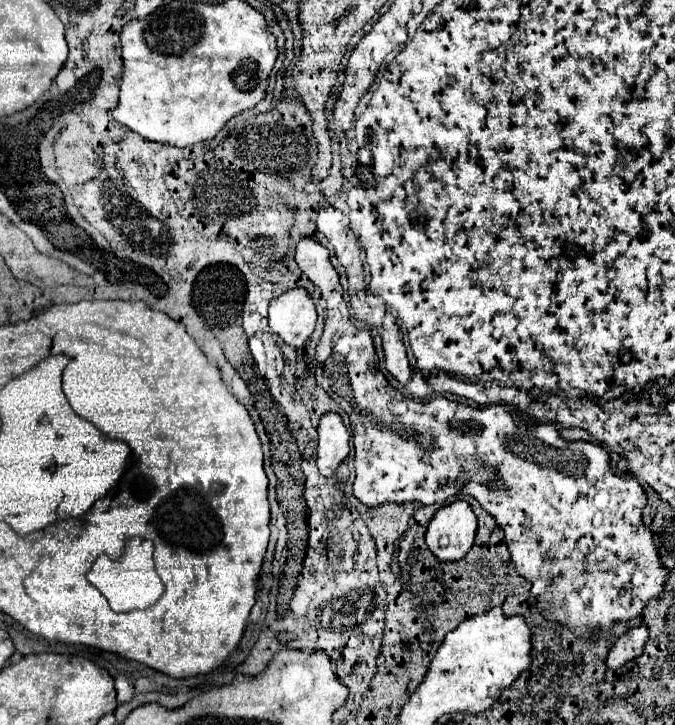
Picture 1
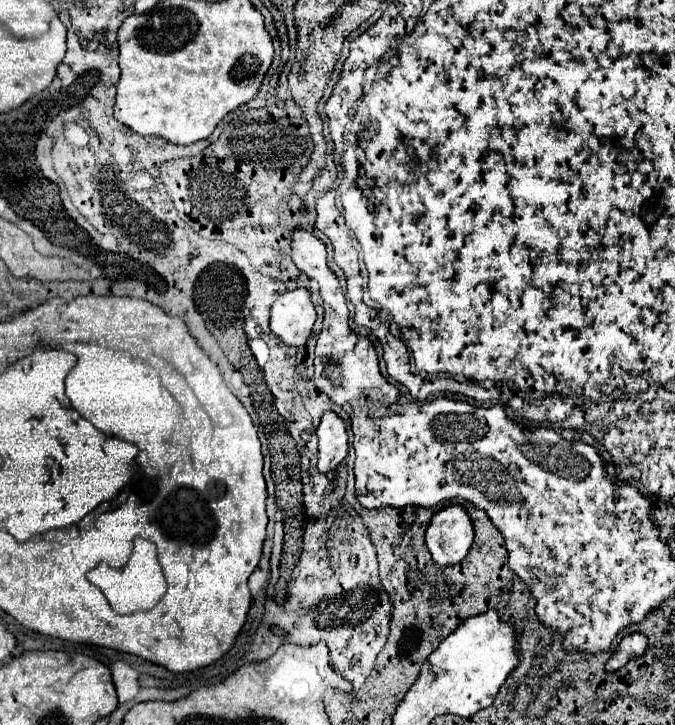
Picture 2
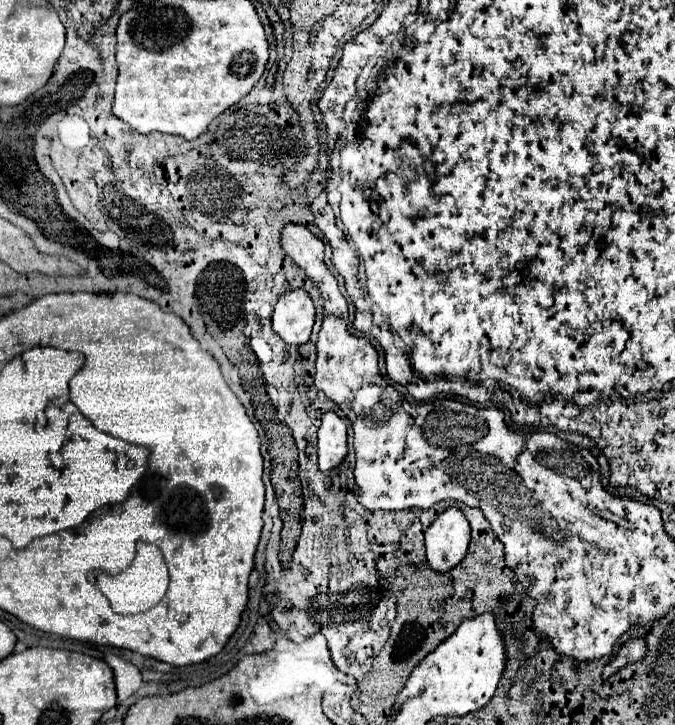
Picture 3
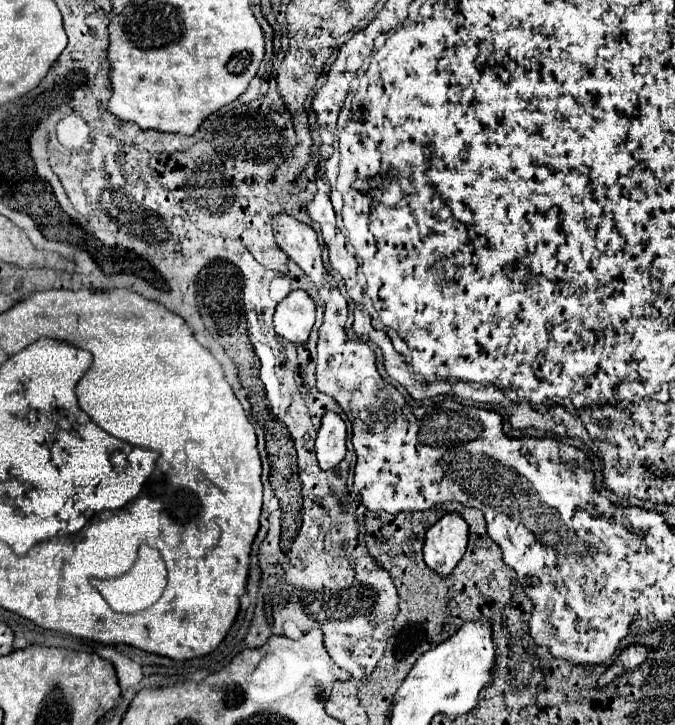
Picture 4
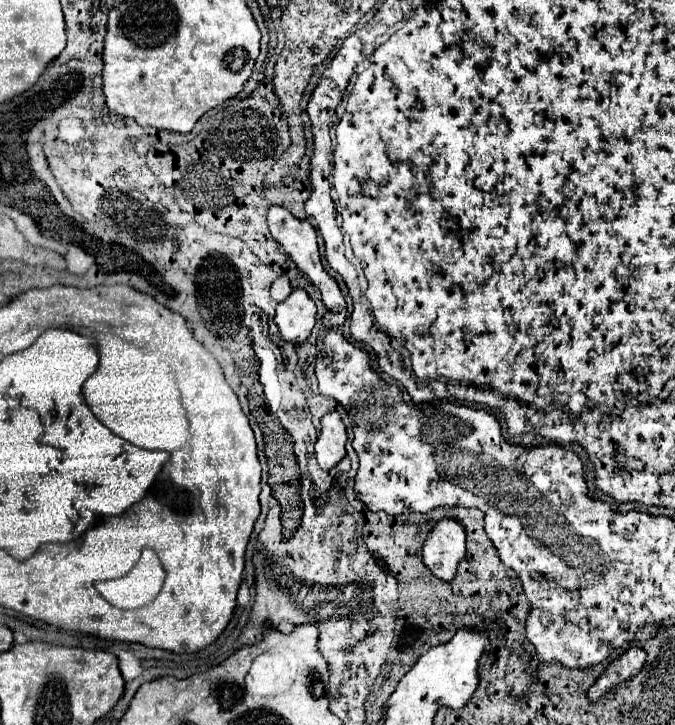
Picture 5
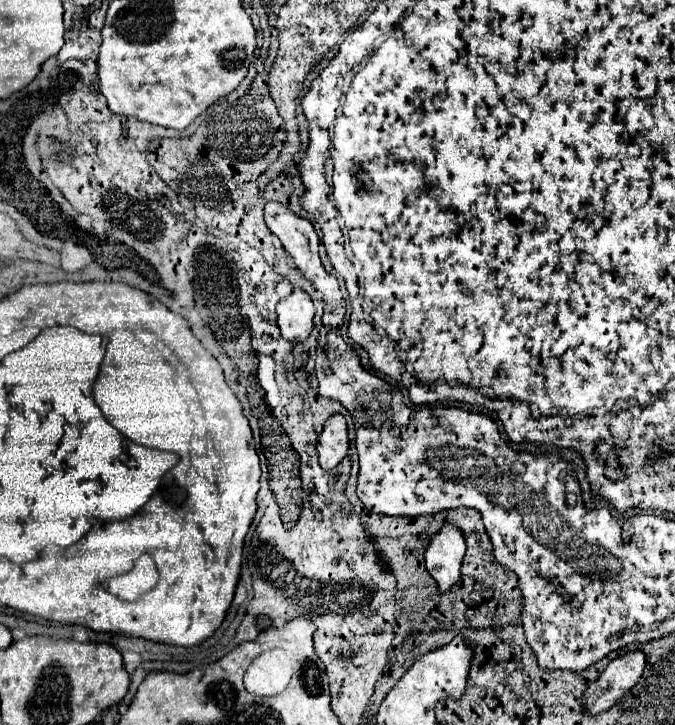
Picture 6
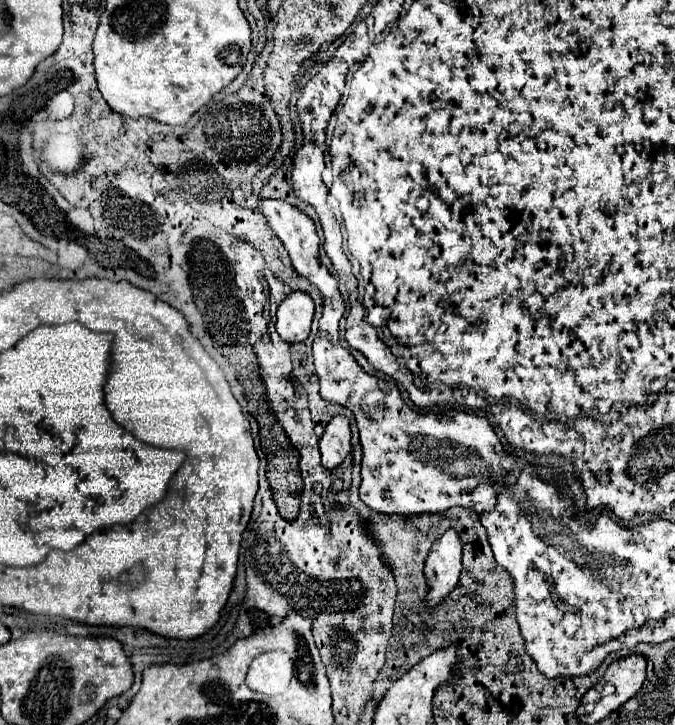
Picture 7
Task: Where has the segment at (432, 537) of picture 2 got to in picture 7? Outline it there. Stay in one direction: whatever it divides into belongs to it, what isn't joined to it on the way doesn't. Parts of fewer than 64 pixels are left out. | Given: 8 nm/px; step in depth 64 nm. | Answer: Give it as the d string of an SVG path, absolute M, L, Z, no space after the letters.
M448 530L438 542L434 542L424 566L424 576L428 582L426 602L430 606L442 604L446 596L456 588L460 570L462 542L454 530Z

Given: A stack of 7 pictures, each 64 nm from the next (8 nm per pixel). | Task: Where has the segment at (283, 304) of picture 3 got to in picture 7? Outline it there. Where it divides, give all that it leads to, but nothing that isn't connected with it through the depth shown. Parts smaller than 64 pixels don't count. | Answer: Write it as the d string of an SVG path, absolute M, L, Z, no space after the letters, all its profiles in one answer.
M290 292L278 306L276 320L278 336L288 344L304 342L310 334L312 316L314 316L312 298L306 292Z

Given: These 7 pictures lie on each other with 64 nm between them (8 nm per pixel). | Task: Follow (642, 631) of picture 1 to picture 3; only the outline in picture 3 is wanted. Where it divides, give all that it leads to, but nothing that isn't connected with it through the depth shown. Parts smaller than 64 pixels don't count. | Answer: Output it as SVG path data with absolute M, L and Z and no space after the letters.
M636 638L636 640L628 640L620 650L618 654L606 664L606 672L604 672L604 678L616 674L620 668L628 666L628 664L634 664L638 660L642 660L646 656L646 642L642 638Z

